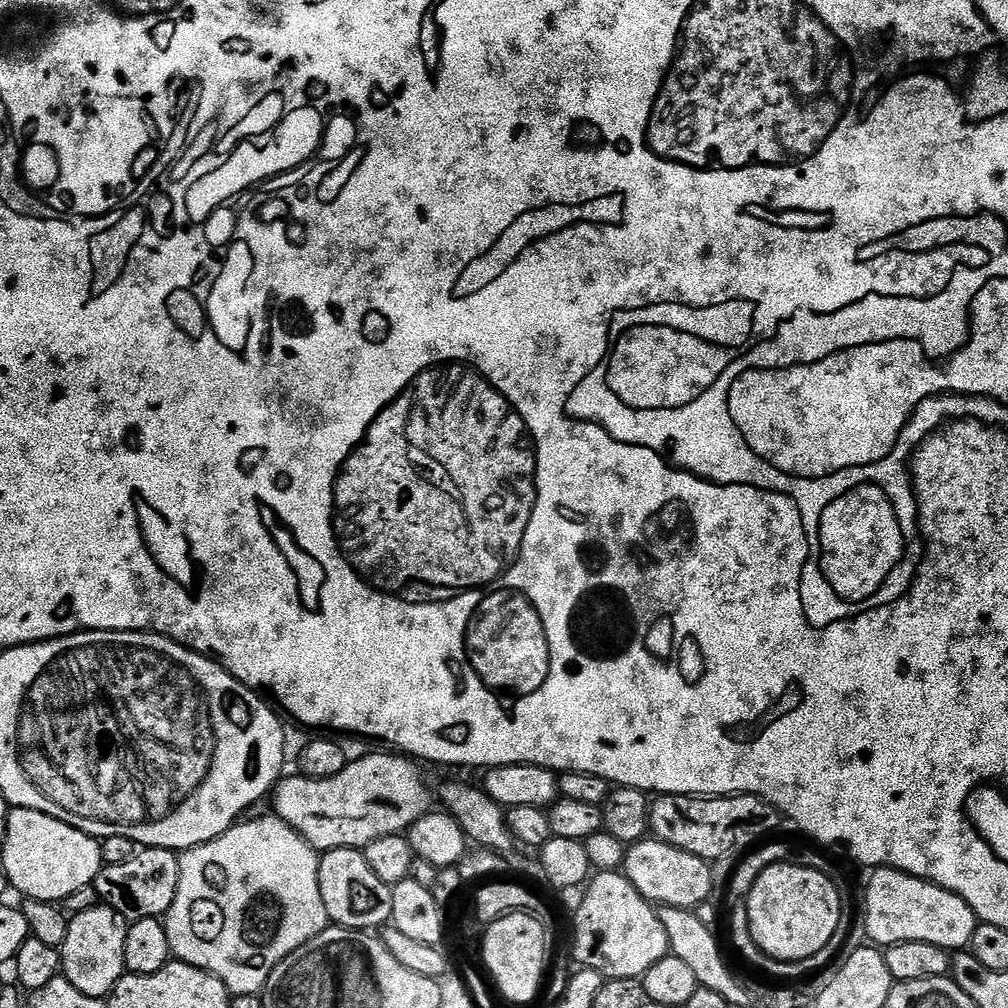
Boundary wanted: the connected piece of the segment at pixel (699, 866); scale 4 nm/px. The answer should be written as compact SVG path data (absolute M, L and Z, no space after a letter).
M645 838L637 844L627 845L622 875L653 905L696 910L712 892L712 868L709 861L686 850L678 850L655 838Z

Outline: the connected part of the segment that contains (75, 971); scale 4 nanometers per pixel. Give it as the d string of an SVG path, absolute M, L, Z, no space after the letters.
M103 902L90 910L75 913L68 921L66 942L59 948L62 975L82 994L107 998L113 986L126 974L124 947L127 933L124 917Z

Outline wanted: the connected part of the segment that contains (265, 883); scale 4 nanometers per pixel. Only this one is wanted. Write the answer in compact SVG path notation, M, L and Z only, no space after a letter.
M267 801L252 803L246 813L247 819L237 822L223 832L218 838L214 838L205 844L199 844L197 848L189 848L180 856L180 877L178 878L178 890L174 902L170 906L168 915L163 921L164 929L168 935L168 941L172 947L172 956L184 964L189 964L195 968L201 968L203 972L208 972L216 976L228 987L232 996L254 996L263 989L266 978L294 950L298 950L310 938L314 938L318 933L329 927L330 921L326 914L326 906L322 902L322 894L318 886L318 870L320 869L320 856L316 849L304 841L292 827L286 822L282 822L279 816L270 814L270 806Z

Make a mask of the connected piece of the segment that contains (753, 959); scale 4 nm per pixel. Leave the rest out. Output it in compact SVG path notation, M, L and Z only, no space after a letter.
M768 844L765 848L760 848L757 852L752 852L740 865L736 868L736 873L732 876L732 881L728 884L728 892L733 896L732 900L732 917L728 920L728 928L732 931L732 944L736 947L736 952L748 964L753 964L760 972L765 972L768 976L773 976L776 982L796 982L799 976L808 976L811 972L816 972L819 968L824 968L832 960L831 947L818 950L818 954L814 954L805 960L775 960L773 956L768 956L758 947L752 937L752 931L748 929L748 891L754 886L754 882L760 876L764 869L769 868L771 864L778 864L789 859L788 848L784 844Z

